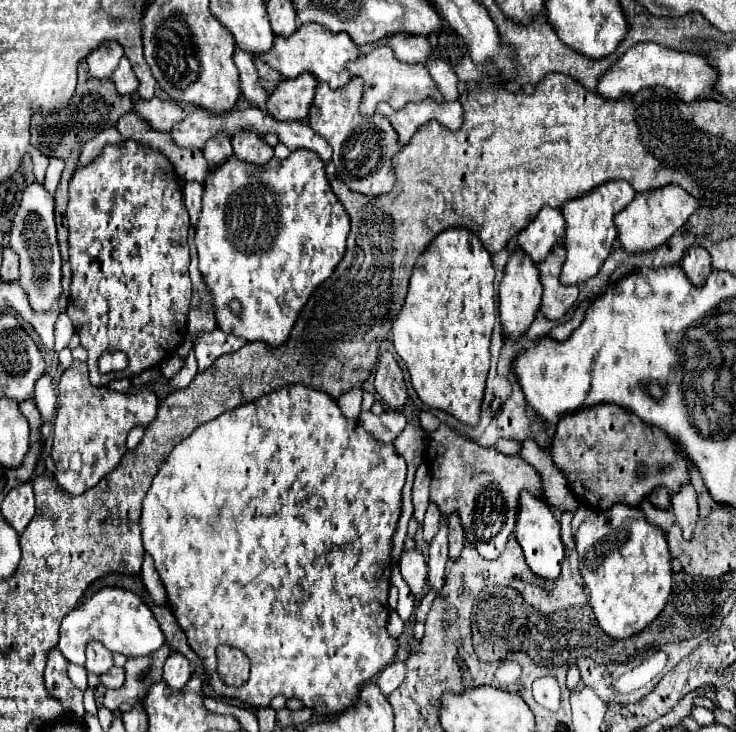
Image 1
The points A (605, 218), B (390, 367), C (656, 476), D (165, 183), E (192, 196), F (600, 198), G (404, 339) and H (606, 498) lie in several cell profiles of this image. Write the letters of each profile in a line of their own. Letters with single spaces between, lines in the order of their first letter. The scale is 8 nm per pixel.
A F
B
C H
D
E
G

